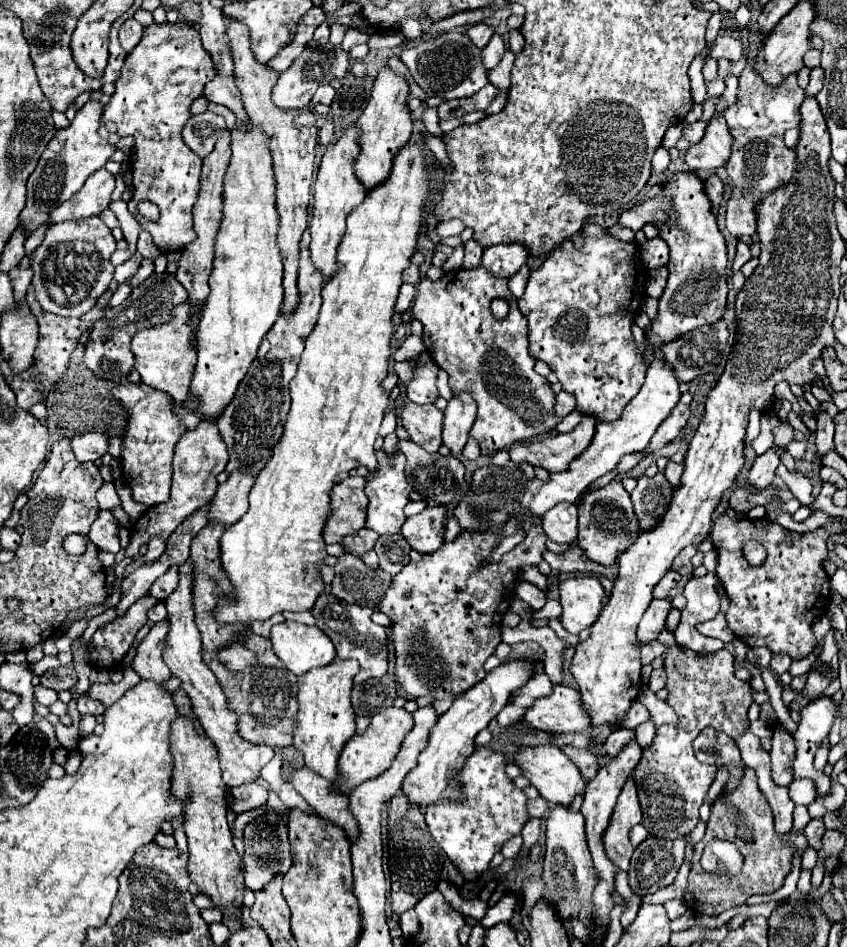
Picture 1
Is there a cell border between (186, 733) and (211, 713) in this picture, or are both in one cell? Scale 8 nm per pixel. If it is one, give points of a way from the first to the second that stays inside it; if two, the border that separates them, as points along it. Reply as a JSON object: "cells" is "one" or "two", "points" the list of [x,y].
{"cells":"two","points":[[206,734],[210,739],[214,740],[218,748],[222,779],[229,788]]}

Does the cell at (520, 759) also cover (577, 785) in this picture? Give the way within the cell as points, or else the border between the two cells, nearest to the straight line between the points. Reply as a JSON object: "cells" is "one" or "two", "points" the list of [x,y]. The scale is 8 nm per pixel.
{"cells":"one","points":[[573,779]]}

